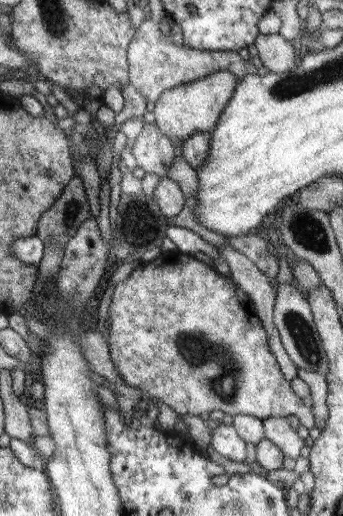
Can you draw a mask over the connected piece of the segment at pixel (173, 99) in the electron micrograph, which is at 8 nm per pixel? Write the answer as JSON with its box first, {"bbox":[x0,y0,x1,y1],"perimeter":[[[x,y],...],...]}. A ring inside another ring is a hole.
{"bbox":[153,70,236,141],"perimeter":[[[224,70],[163,91],[154,102],[153,116],[156,127],[165,136],[182,141],[196,132],[213,132],[236,84],[236,78]]]}

